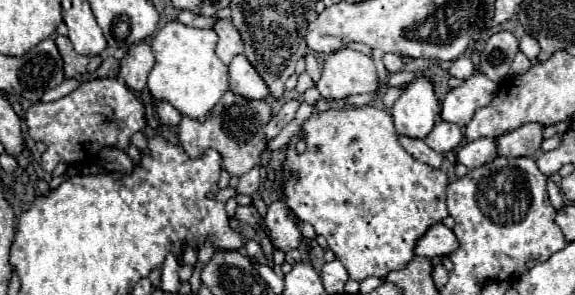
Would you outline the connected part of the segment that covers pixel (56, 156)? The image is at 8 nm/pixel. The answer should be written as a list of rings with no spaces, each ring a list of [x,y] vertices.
[[[95,78],[81,82],[71,94],[55,102],[31,104],[27,108],[25,120],[29,136],[33,140],[45,142],[47,146],[45,154],[41,156],[41,166],[51,174],[59,162],[67,166],[79,162],[79,144],[81,152],[85,152],[89,158],[95,158],[105,148],[127,150],[131,136],[145,130],[145,106],[117,78]]]

